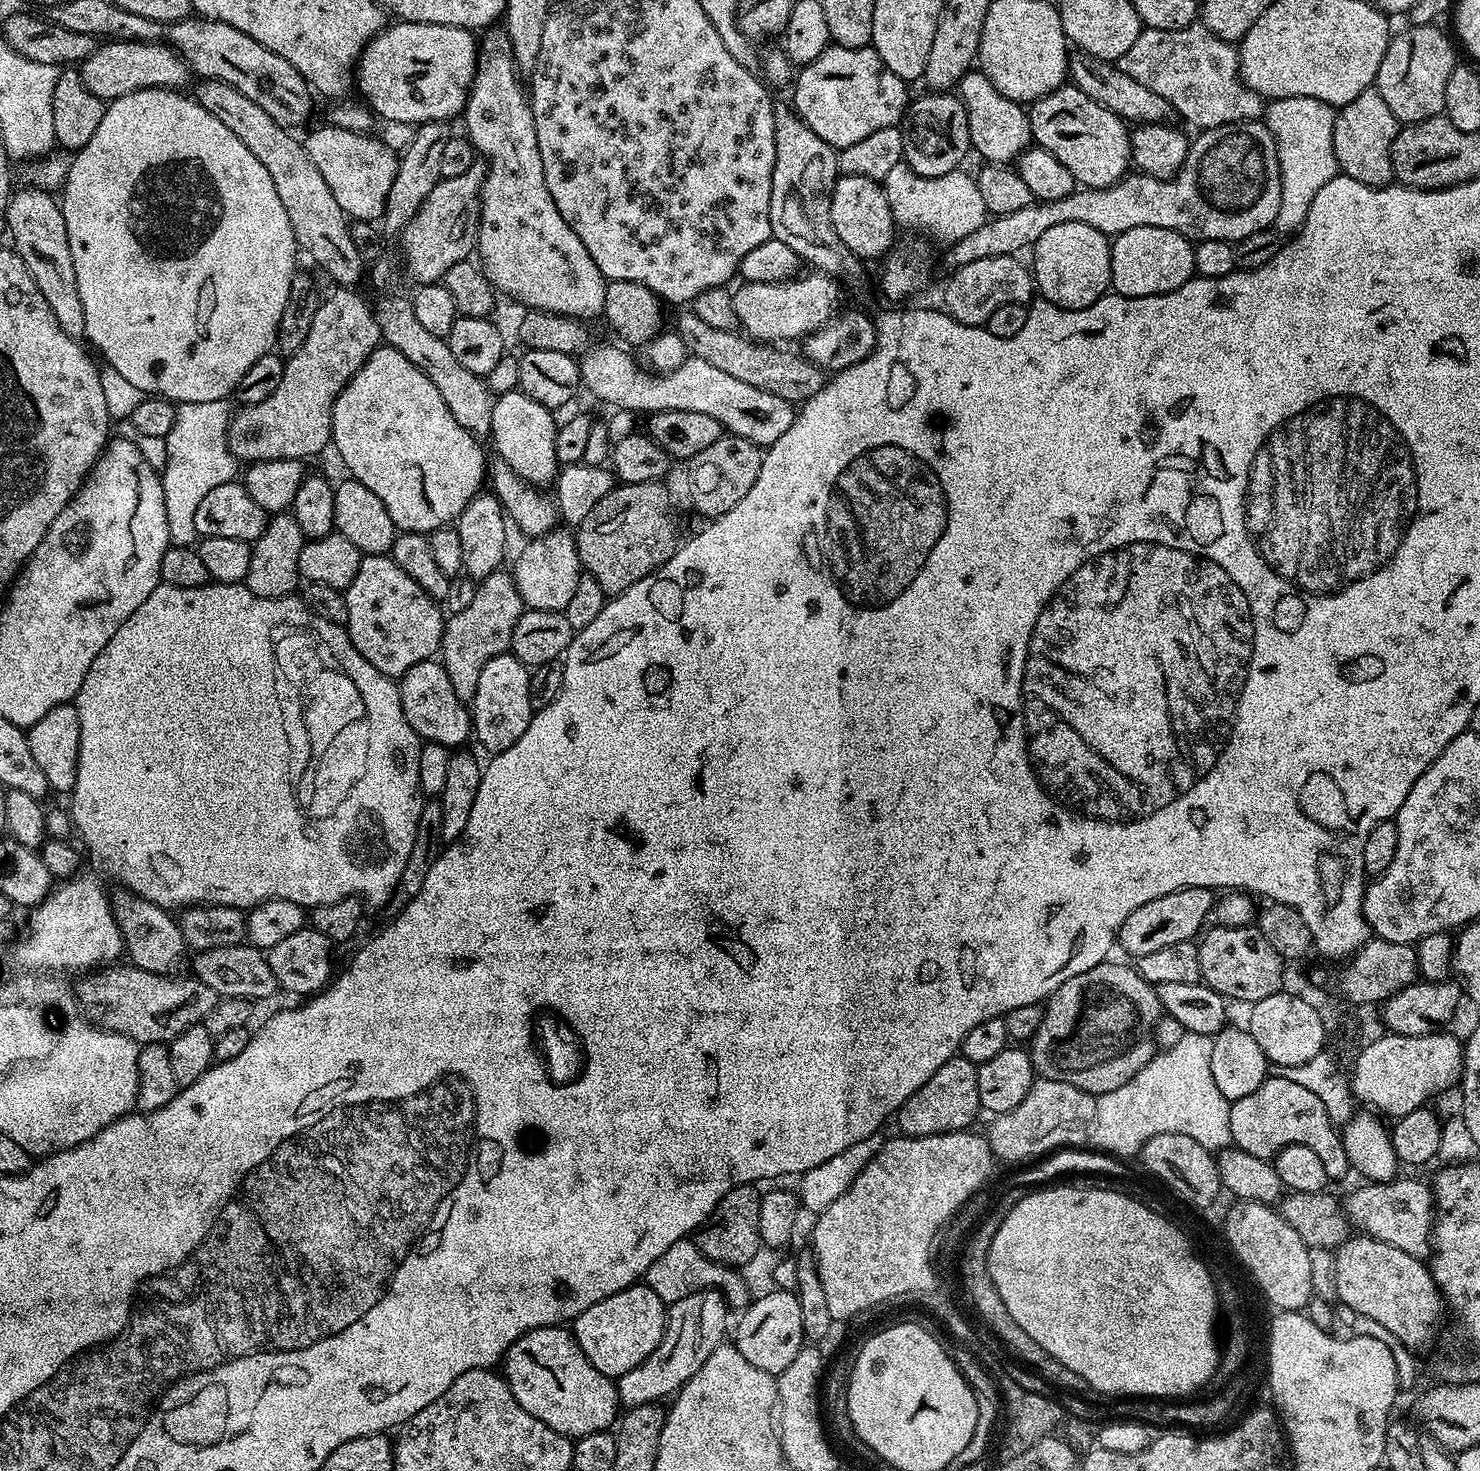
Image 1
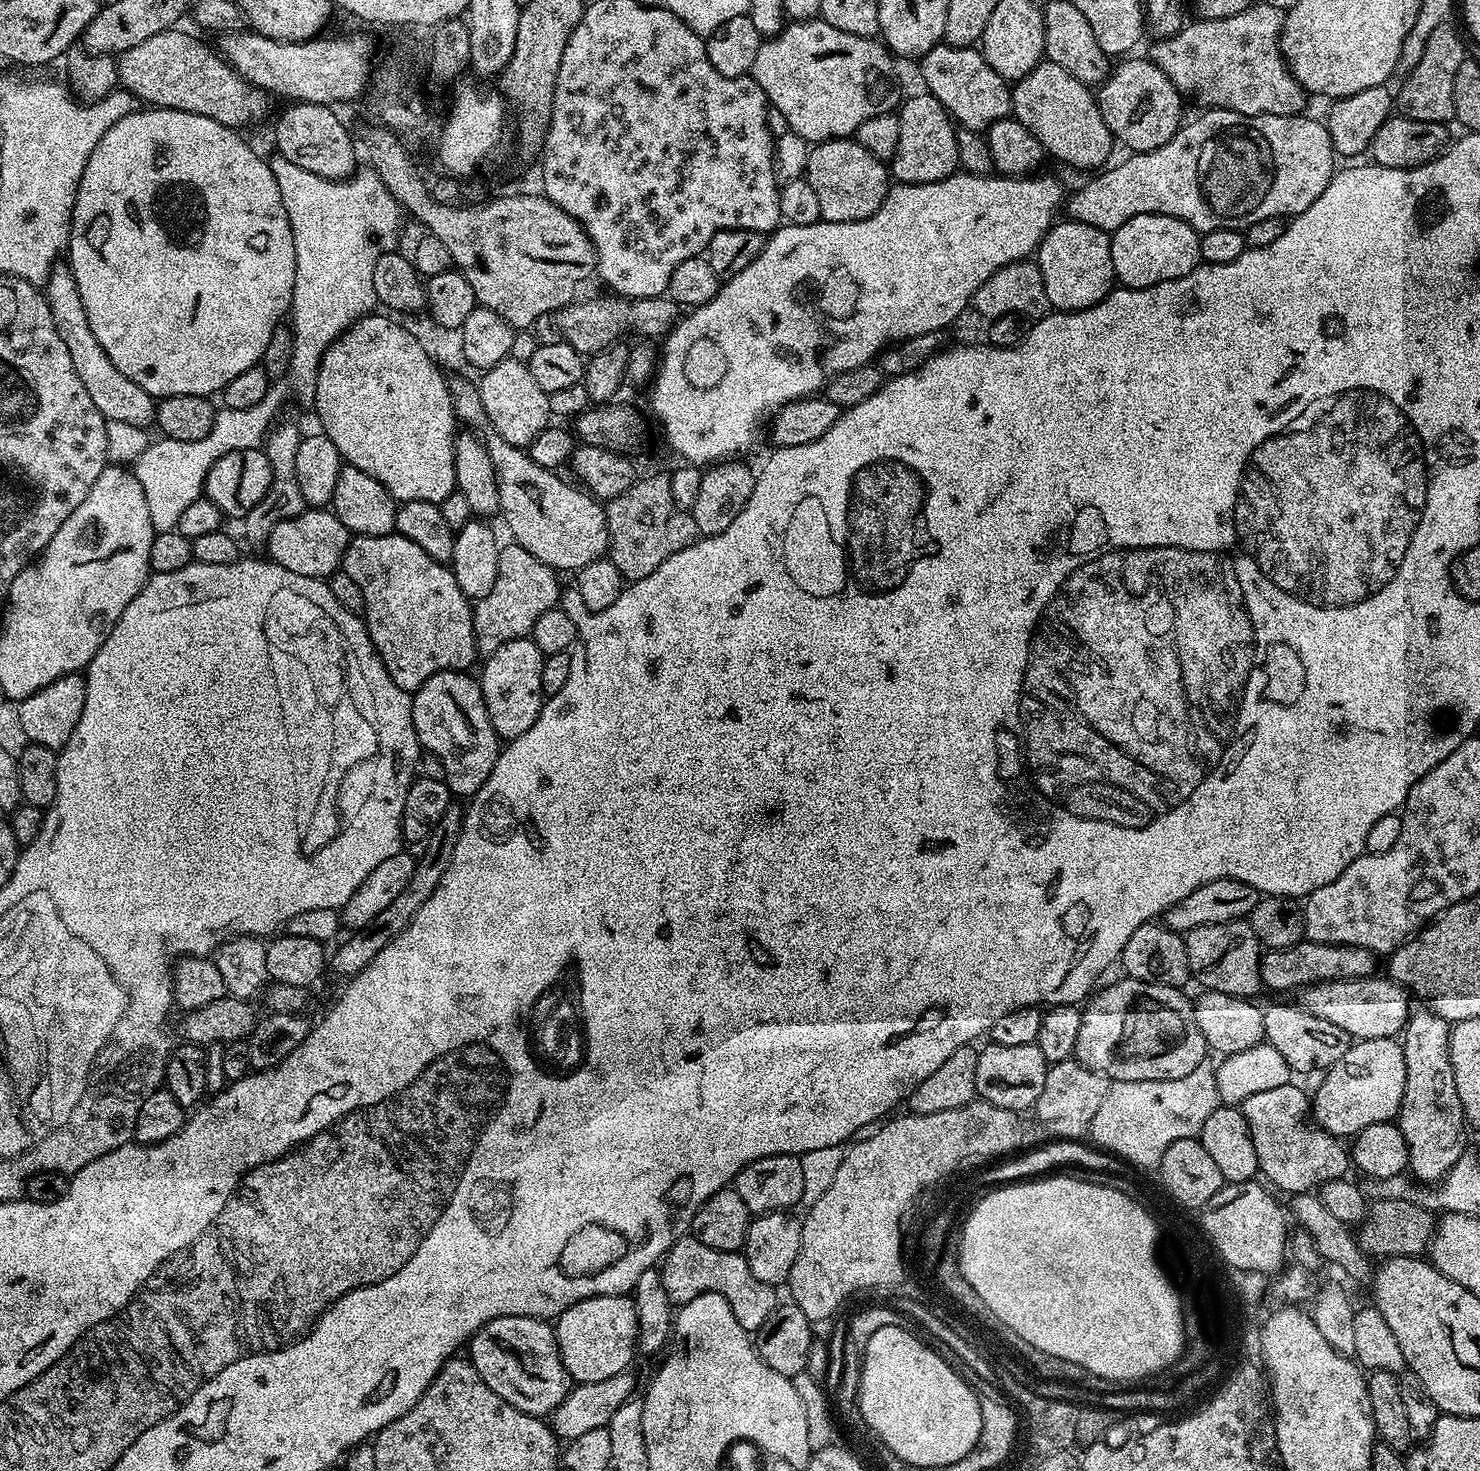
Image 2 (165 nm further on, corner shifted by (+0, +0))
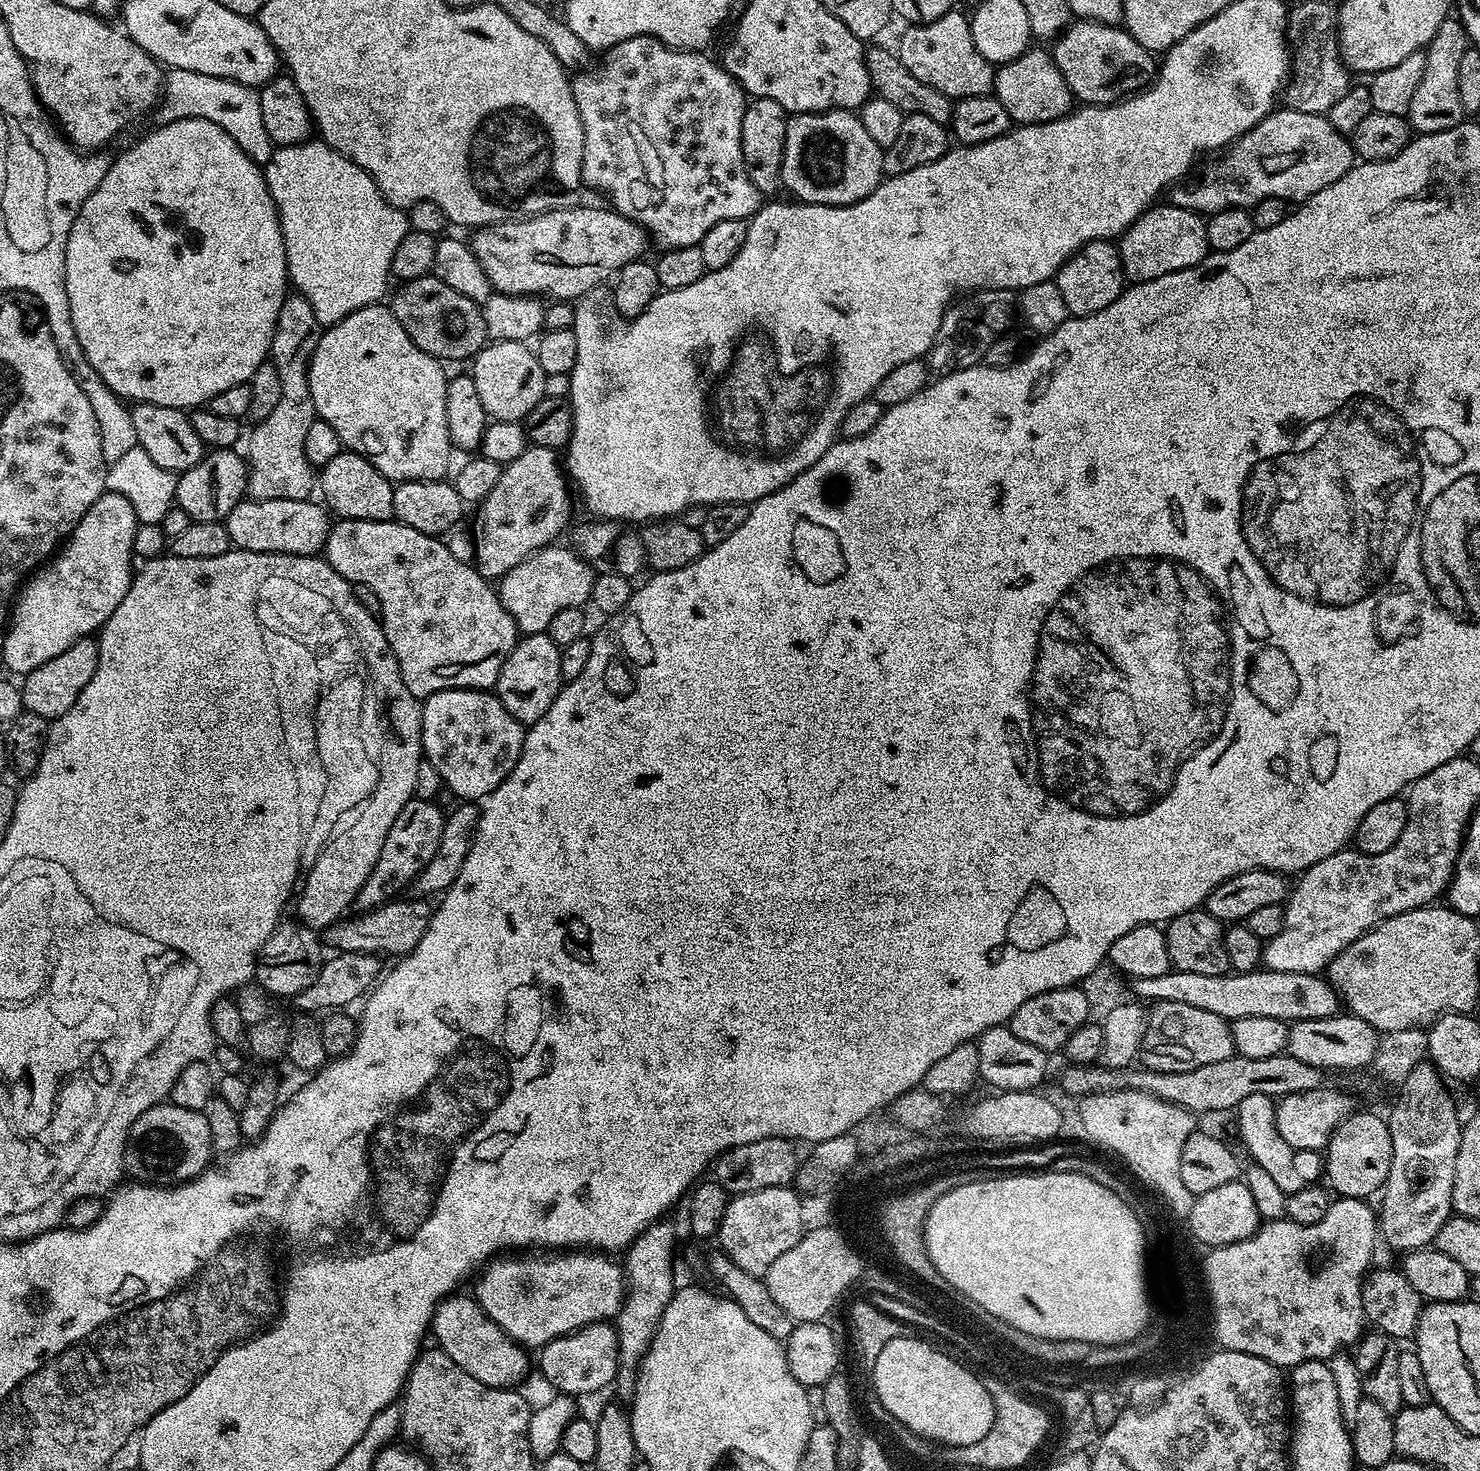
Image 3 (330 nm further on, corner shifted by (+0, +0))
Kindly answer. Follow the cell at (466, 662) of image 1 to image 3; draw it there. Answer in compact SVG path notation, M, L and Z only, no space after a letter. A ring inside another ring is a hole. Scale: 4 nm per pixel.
M571 547L539 548L530 558L518 562L514 570L501 576L498 581L498 595L502 606L514 618L521 633L547 632L554 614L567 608L584 608L591 601L592 587L597 573L592 572L593 565L576 555Z

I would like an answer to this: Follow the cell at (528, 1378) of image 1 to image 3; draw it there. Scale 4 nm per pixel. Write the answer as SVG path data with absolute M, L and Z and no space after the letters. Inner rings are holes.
M460 1295L445 1296L437 1304L430 1325L431 1335L436 1335L435 1343L450 1354L470 1378L478 1378L478 1382L495 1388L515 1389L520 1386L528 1376L529 1353L524 1345L511 1340L506 1330L494 1323L471 1295Z

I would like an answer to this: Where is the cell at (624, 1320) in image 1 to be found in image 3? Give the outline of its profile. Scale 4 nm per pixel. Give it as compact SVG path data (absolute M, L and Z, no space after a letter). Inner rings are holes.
M611 1323L587 1324L539 1349L540 1372L557 1393L581 1398L611 1385L619 1370L619 1334Z

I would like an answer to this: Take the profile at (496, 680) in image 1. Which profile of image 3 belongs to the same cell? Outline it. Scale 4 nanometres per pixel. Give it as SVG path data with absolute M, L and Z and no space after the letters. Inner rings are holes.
M547 632L524 634L517 639L506 662L502 662L494 694L520 724L530 726L538 722L538 718L550 710L554 698L560 693L560 650L561 645L553 642Z

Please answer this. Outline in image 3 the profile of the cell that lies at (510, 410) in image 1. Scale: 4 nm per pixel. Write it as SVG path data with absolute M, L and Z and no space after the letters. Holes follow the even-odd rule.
M493 340L485 343L484 347L472 357L470 361L470 374L474 378L474 387L478 389L478 395L482 397L482 406L488 411L489 417L492 420L515 420L522 422L530 414L530 410L534 410L534 406L538 406L538 402L543 400L544 395L544 378L545 374L542 370L542 366L538 366L538 358L536 357L535 351L525 341L519 340L518 342L506 342L505 340Z

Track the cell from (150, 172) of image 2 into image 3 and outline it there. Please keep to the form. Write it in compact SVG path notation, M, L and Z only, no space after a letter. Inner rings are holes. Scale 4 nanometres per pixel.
M182 118L178 122L160 124L137 144L130 145L120 157L117 155L110 170L106 170L106 178L102 178L98 190L82 202L82 210L78 210L74 226L70 226L70 238L66 242L66 294L70 298L74 334L78 334L78 342L82 342L90 366L94 366L102 382L125 402L196 410L207 405L214 394L222 394L222 390L230 390L230 386L248 383L254 370L269 359L278 314L289 292L280 213L276 211L261 165L255 164L222 126L206 122L206 118Z

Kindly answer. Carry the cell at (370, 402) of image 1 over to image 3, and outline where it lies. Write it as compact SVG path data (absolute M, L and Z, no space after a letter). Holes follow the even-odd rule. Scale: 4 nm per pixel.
M387 303L371 304L321 331L318 346L308 363L310 398L314 398L317 417L334 426L341 445L349 452L366 457L386 479L393 482L442 480L449 475L448 463L454 455L446 426L446 386L450 376L444 373L444 368L426 350L414 346L410 334L402 330L402 322L398 322Z

